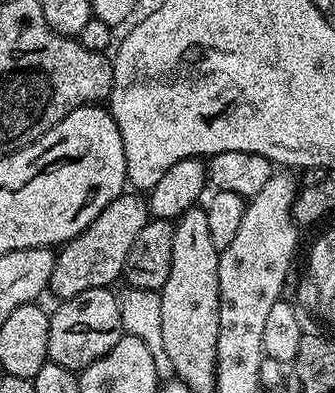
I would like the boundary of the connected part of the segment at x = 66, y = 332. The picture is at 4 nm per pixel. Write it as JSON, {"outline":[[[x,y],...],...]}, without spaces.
{"outline":[[[112,287],[83,290],[83,294],[75,294],[75,298],[60,301],[56,305],[58,308],[52,309],[47,330],[47,350],[52,363],[80,373],[81,369],[91,366],[91,362],[103,358],[103,354],[107,354],[107,350],[111,350],[115,342],[119,342],[124,333],[123,318],[120,317],[121,302],[118,293],[113,291]]]}

